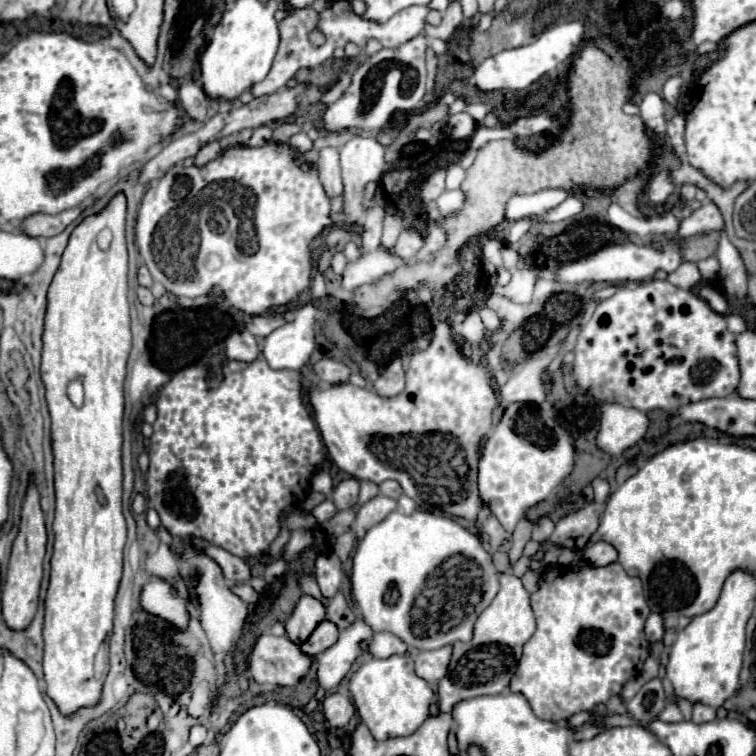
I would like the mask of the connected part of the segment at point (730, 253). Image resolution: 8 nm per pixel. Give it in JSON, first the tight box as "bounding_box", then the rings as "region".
{"bounding_box":[716,232,748,296],"region":[[[722,232],[722,238],[720,238],[720,246],[718,246],[716,258],[720,262],[720,278],[724,280],[726,294],[746,296],[748,294],[748,290],[746,290],[748,272],[744,268],[744,262],[740,258],[738,250],[730,244],[730,240],[726,238],[724,232]]]}

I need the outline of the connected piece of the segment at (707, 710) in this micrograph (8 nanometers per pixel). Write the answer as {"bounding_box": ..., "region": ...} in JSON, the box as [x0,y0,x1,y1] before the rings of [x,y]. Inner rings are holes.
{"bounding_box":[692,702,716,724],"region":[[[700,702],[694,704],[694,710],[692,710],[692,722],[702,724],[702,722],[710,722],[710,720],[714,720],[714,718],[716,718],[716,708],[706,706],[706,704],[700,704]]]}

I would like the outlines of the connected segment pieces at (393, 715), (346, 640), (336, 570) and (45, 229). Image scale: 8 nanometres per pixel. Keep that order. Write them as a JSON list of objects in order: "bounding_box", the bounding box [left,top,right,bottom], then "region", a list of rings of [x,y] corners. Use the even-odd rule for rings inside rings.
[{"bounding_box":[350,656,434,740],"region":[[[390,656],[386,660],[370,658],[370,662],[364,662],[350,678],[350,694],[360,720],[370,728],[376,740],[414,734],[428,718],[428,708],[434,696],[428,682],[414,674],[410,656]]]},{"bounding_box":[316,620,374,690],"region":[[[354,620],[354,624],[344,628],[338,642],[316,656],[320,686],[326,690],[336,688],[350,670],[352,662],[362,654],[362,644],[368,644],[372,636],[374,632],[364,620]]]},{"bounding_box":[314,552,342,598],"region":[[[334,552],[326,556],[318,556],[314,564],[314,574],[322,590],[322,596],[332,598],[338,592],[340,582],[342,582],[342,568],[340,568],[338,556]]]},{"bounding_box":[20,206,84,239],"region":[[[82,206],[64,210],[60,214],[34,214],[28,216],[26,220],[20,222],[20,232],[26,232],[26,236],[34,236],[34,238],[42,239],[56,236],[60,234],[68,224],[72,224],[80,214],[84,212]]]}]

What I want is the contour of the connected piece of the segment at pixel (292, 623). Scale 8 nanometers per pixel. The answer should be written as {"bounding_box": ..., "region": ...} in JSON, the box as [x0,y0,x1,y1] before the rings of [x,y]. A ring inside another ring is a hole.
{"bounding_box":[286,594,326,644],"region":[[[304,594],[298,600],[298,604],[286,624],[286,632],[294,644],[302,644],[314,632],[314,628],[324,620],[326,620],[324,604],[312,596]]]}

